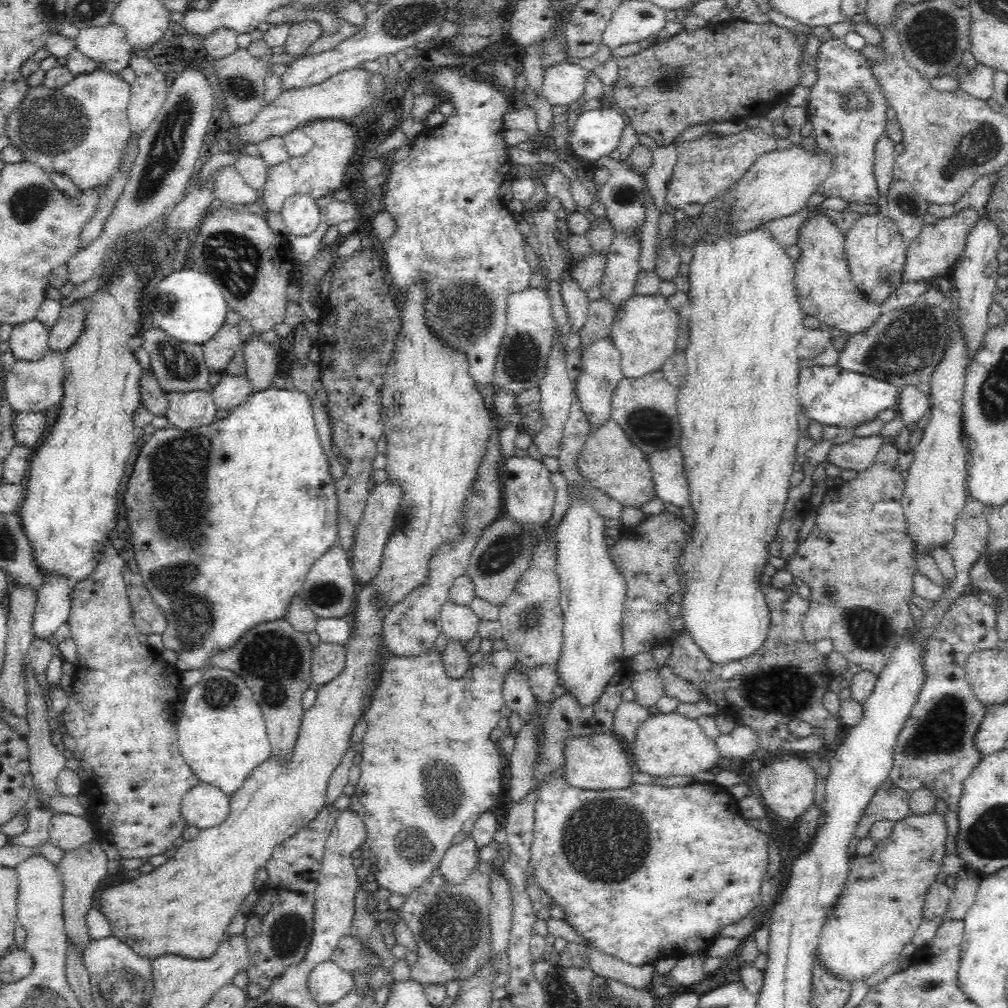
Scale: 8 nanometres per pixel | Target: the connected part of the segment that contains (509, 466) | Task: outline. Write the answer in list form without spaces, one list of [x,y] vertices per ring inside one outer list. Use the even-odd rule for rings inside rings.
[[[528,452],[523,456],[508,455],[503,458],[498,471],[504,512],[520,523],[530,523],[536,526],[544,520],[550,520],[556,489],[550,479],[552,473],[546,469],[542,459],[536,459]]]

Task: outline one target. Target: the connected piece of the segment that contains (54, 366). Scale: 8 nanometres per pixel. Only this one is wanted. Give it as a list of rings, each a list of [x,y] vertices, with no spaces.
[[[49,350],[43,358],[36,361],[15,360],[5,376],[5,386],[2,394],[6,401],[16,411],[40,412],[56,406],[64,398],[64,360],[67,352],[62,350]]]

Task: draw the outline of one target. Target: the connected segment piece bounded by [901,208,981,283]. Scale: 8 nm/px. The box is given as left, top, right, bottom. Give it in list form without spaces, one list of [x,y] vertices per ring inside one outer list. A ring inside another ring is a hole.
[[[966,208],[954,213],[950,218],[938,220],[936,224],[926,224],[922,232],[907,246],[906,260],[903,266],[901,282],[926,281],[932,276],[947,274],[954,267],[958,257],[964,252],[965,240],[974,221],[980,218],[981,212]]]

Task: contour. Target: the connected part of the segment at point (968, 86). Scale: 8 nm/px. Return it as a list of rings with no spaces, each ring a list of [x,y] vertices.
[[[963,62],[954,67],[953,77],[958,81],[958,90],[966,92],[973,98],[986,101],[994,92],[993,68],[978,62],[973,68],[966,67]]]

